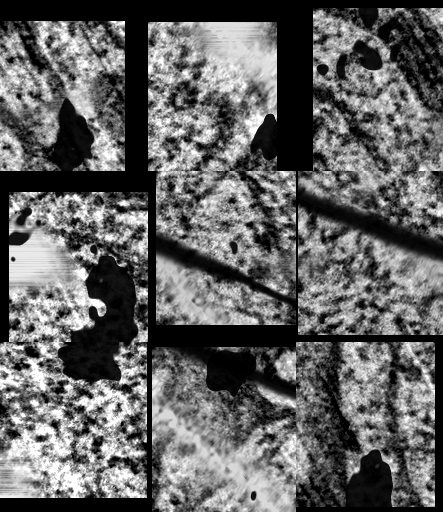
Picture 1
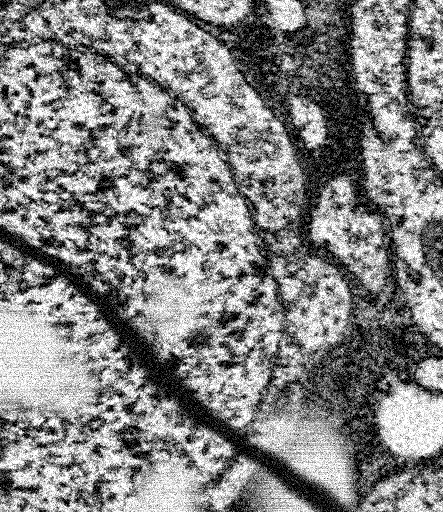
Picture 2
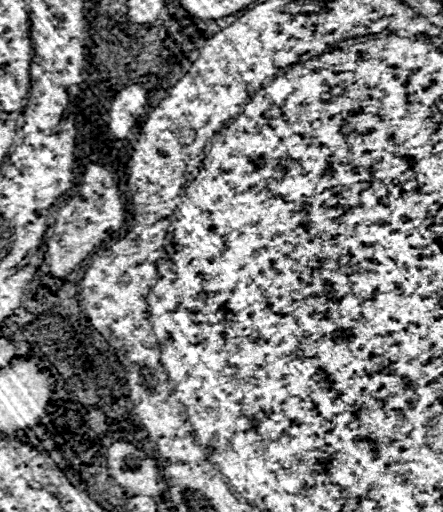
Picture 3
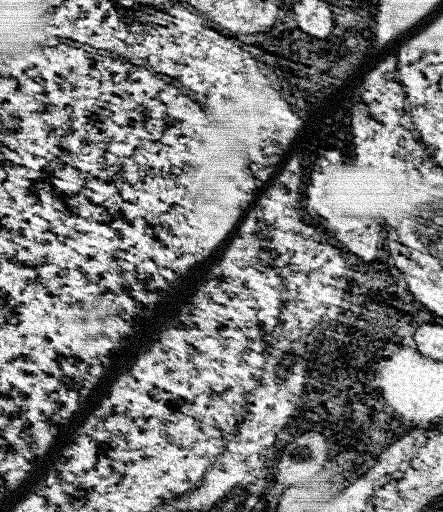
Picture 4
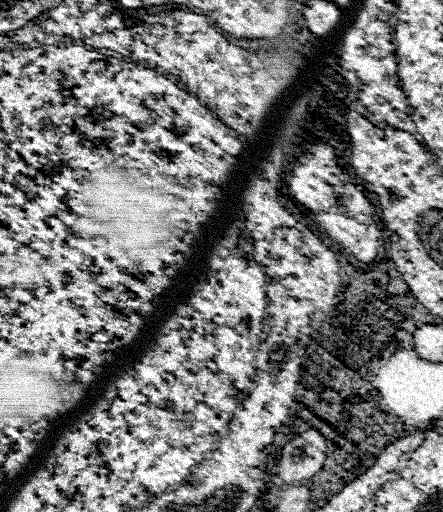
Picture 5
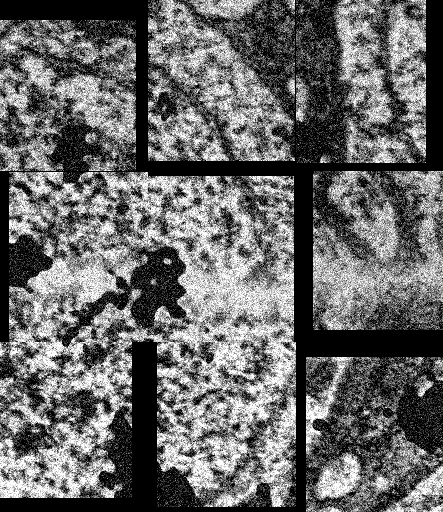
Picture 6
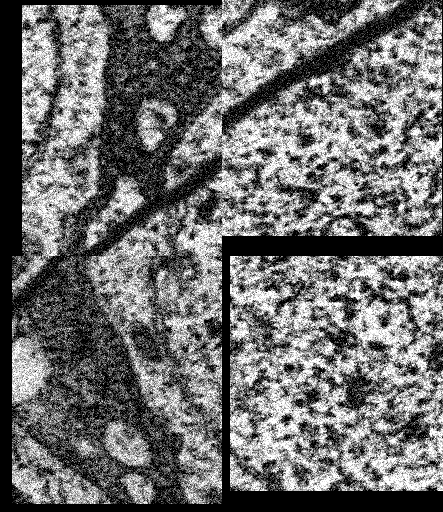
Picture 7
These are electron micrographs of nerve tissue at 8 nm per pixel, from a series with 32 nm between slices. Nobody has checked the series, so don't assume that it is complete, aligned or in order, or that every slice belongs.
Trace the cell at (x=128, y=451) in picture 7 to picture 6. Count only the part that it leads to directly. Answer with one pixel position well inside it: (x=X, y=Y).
(x=340, y=477)

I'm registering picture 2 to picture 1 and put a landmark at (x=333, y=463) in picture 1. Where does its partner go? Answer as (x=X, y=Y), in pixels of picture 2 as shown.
(x=348, y=129)

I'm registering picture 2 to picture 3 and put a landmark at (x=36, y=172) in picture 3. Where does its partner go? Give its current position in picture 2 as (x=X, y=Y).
(x=402, y=178)

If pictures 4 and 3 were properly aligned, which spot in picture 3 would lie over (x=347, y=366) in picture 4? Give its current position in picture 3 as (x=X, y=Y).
(x=83, y=377)

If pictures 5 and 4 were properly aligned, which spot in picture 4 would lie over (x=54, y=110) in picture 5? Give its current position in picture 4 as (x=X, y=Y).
(x=54, y=112)

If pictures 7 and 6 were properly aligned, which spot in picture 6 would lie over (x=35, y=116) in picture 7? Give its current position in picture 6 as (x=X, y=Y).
(x=407, y=96)

